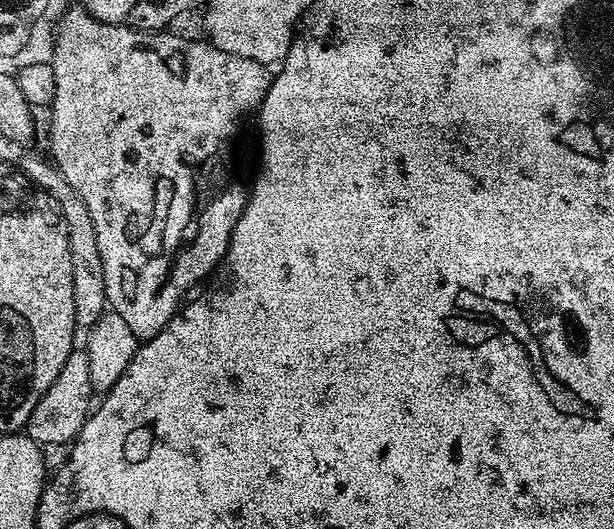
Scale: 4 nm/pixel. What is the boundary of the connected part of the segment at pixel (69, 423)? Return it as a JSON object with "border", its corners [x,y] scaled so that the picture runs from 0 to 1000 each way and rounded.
{"border":[[[121,662],[114,677],[107,677],[107,692],[101,692],[101,707],[68,745],[62,767],[55,767],[55,783],[49,783],[42,822],[54,836],[67,843],[77,839],[116,841],[124,822],[134,813],[134,805],[150,784],[153,769],[153,735],[147,715],[147,677],[142,664]]]}

